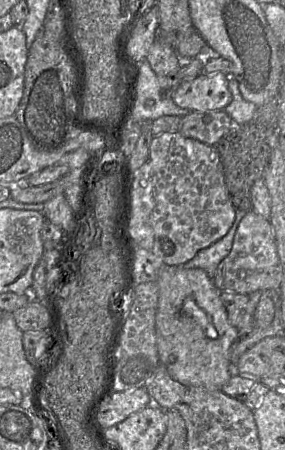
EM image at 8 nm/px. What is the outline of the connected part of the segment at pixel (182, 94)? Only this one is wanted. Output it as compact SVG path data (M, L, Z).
M201 73L197 77L182 82L173 93L173 101L189 111L225 110L231 102L228 87L229 75L225 73Z

